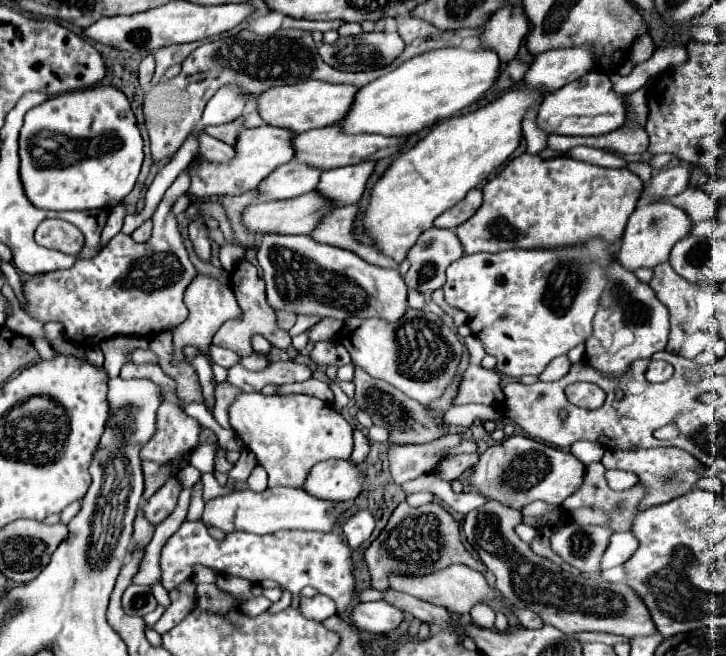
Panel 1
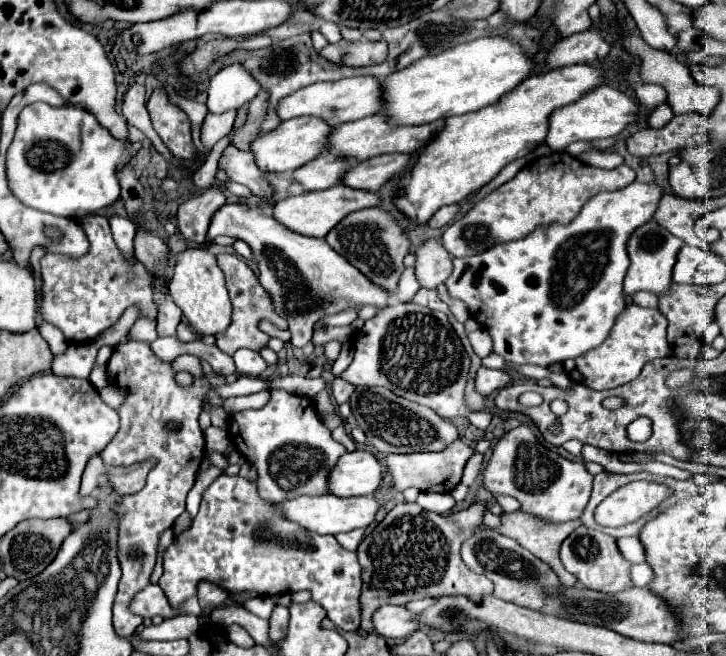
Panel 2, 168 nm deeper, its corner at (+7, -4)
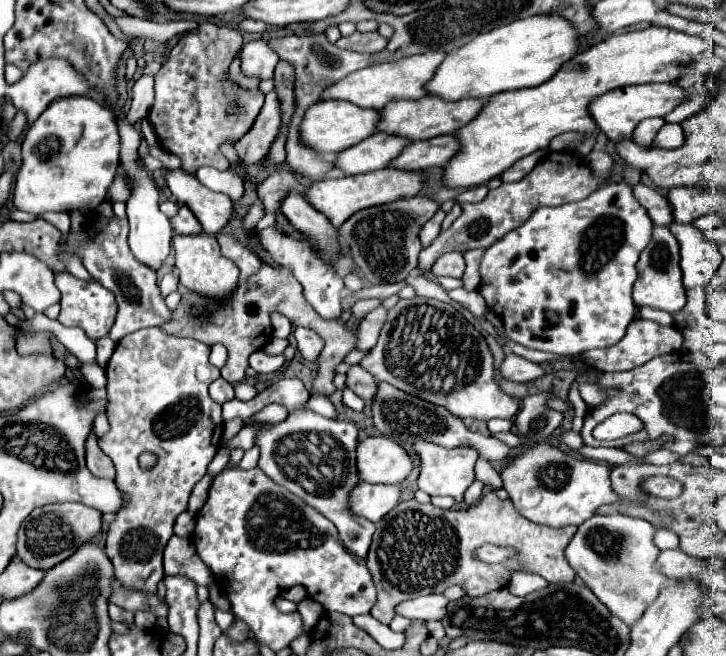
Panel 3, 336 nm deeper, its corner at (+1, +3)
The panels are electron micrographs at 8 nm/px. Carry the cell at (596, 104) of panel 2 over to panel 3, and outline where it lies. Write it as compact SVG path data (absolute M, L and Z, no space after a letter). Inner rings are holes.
M647 83L647 85L631 85L631 87L621 87L615 91L609 91L601 97L597 97L591 105L589 111L597 123L597 127L611 139L611 141L623 141L631 139L635 127L639 121L647 117L665 117L671 113L677 105L689 99L689 93L675 85L675 83Z

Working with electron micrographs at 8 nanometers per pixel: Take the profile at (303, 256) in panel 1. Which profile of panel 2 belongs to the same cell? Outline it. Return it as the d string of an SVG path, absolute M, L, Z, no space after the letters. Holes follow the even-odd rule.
M225 204L211 218L207 236L215 238L219 234L243 240L253 250L259 282L265 292L269 292L275 312L287 320L293 346L305 346L311 340L311 326L329 314L339 314L361 306L387 306L389 292L367 280L363 272L353 268L353 264L349 264L341 254L331 250L325 240L299 236L255 206Z

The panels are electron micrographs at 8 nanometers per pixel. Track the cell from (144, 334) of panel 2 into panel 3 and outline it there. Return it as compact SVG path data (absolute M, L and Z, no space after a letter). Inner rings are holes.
M169 271L169 273L165 273L165 277L163 277L161 283L159 283L161 295L165 297L169 291L175 291L175 289L177 289L177 283L179 283L179 275L177 275L177 271Z

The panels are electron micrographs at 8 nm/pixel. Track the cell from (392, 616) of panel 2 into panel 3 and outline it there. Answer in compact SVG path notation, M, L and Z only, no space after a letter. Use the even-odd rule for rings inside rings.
M445 595L417 597L411 601L403 601L397 607L397 613L401 613L407 619L433 621L433 619L441 619L447 613L447 603L449 603L449 599Z

